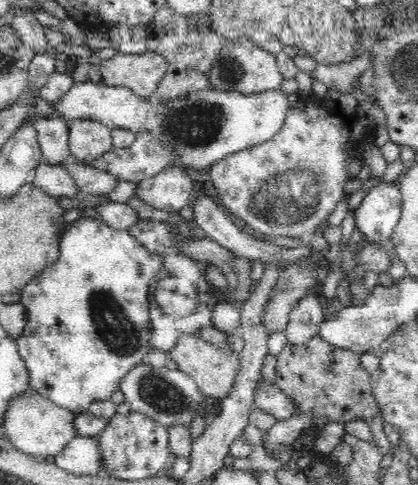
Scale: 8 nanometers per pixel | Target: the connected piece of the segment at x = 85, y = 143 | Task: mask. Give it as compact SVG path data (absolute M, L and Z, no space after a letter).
M77 119L68 121L70 156L77 160L93 160L106 155L112 146L112 130L99 121Z

